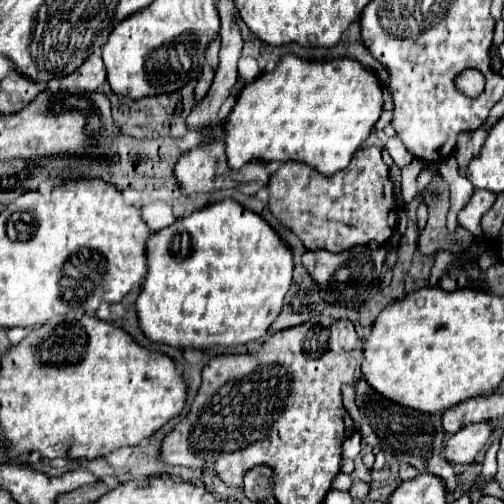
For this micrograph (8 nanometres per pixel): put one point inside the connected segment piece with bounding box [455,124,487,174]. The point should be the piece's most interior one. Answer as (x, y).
(468, 145)

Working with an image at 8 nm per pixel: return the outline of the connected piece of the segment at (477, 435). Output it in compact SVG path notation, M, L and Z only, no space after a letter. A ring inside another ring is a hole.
M487 422L465 424L457 434L453 434L441 448L441 456L453 464L473 464L475 456L485 450L491 428Z

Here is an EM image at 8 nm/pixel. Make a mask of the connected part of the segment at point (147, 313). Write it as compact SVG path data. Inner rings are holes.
M225 198L223 202L217 202L217 204L205 206L201 210L195 210L191 216L179 218L171 226L155 232L147 240L145 256L147 256L147 276L143 280L141 294L139 294L137 302L135 302L139 326L141 326L143 334L151 342L167 344L167 346L175 346L175 348L191 348L193 346L197 350L205 350L209 346L237 346L237 344L247 344L247 342L259 340L261 336L267 334L267 328L279 316L281 306L283 306L283 298L285 298L285 294L287 294L287 290L291 286L291 276L293 276L293 252L285 246L285 242L277 236L277 232L261 216L257 216L255 212L245 210L233 198Z

